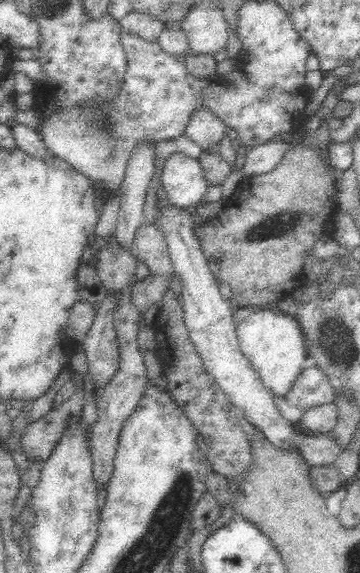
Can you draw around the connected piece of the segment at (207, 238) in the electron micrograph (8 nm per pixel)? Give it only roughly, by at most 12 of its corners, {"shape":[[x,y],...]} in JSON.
{"shape":[[293,144],[197,230],[240,307],[306,283],[335,207],[313,146]]}

